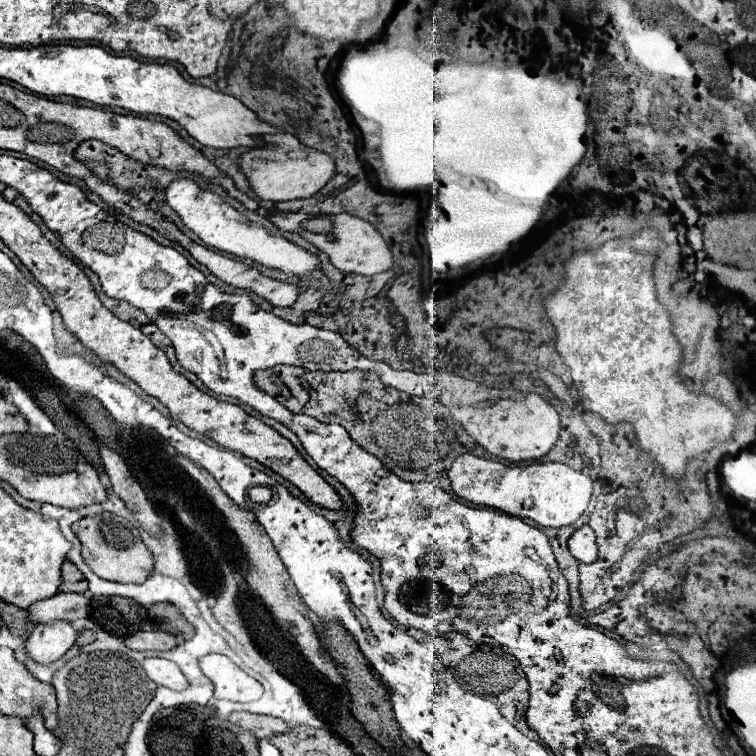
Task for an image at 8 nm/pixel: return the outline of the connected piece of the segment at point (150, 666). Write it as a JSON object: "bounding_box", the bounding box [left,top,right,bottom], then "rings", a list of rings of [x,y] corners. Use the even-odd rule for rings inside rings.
{"bounding_box":[142,659,188,691],"rings":[[[144,659],[142,669],[158,685],[164,685],[164,687],[170,687],[176,691],[180,691],[188,685],[188,681],[182,675],[182,671],[178,669],[178,665],[168,659]]]}

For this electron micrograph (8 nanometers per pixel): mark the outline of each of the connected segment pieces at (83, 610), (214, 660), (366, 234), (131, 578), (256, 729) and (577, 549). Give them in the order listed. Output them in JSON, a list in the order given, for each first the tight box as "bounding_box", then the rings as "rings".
[{"bounding_box":[28,593,92,623],"rings":[[[58,593],[50,599],[32,605],[28,611],[34,623],[52,623],[52,619],[76,621],[88,617],[90,609],[92,609],[90,597],[78,593]]]},{"bounding_box":[200,655,264,703],"rings":[[[206,655],[200,659],[200,669],[214,683],[214,695],[218,699],[246,703],[262,697],[264,693],[264,687],[254,677],[244,673],[224,655]]]},{"bounding_box":[300,213,393,275],"rings":[[[340,213],[334,217],[334,231],[332,233],[310,233],[300,229],[300,235],[314,243],[320,251],[328,253],[332,265],[342,273],[360,273],[360,275],[376,275],[382,271],[388,271],[393,265],[393,254],[390,247],[384,241],[384,257],[382,257],[382,235],[364,219]]]},{"bounding_box":[72,513,154,583],"rings":[[[102,513],[96,517],[80,519],[72,525],[74,533],[82,541],[82,555],[88,567],[102,579],[118,583],[144,583],[154,569],[154,555],[142,543],[138,529],[124,517]]]},{"bounding_box":[230,711,292,739],"rings":[[[248,711],[232,713],[230,721],[240,725],[242,729],[252,731],[258,739],[270,739],[276,733],[290,733],[292,731],[282,719],[276,719],[270,715],[256,715],[256,713],[248,713]]]},{"bounding_box":[568,525,598,563],"rings":[[[590,525],[580,527],[570,539],[568,539],[570,553],[582,561],[582,563],[594,563],[598,559],[598,545],[596,545],[596,535],[590,529]]]}]

